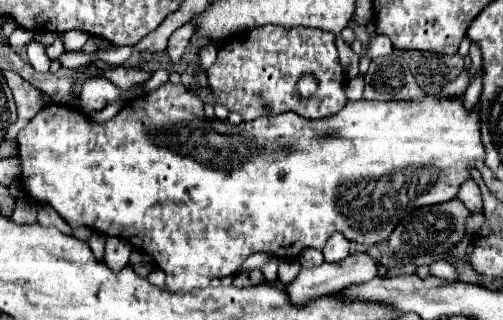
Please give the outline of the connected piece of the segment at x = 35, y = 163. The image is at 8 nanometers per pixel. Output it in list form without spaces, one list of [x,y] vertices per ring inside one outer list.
[[[165,82],[159,90],[147,96],[139,96],[129,100],[109,122],[97,124],[91,122],[79,110],[73,110],[65,104],[51,104],[43,108],[17,136],[19,156],[23,160],[21,182],[25,192],[37,200],[51,204],[59,216],[71,226],[89,226],[101,234],[117,236],[127,240],[133,248],[143,248],[155,260],[155,264],[167,274],[167,288],[171,292],[207,288],[211,278],[233,276],[241,264],[253,252],[269,252],[279,258],[297,258],[305,248],[321,250],[327,238],[333,232],[341,232],[347,240],[373,246],[377,242],[385,242],[393,232],[395,224],[407,216],[407,212],[419,206],[441,204],[457,196],[461,184],[471,180],[471,170],[481,170],[485,148],[479,132],[479,108],[467,110],[463,104],[463,96],[433,96],[425,94],[421,100],[395,100],[395,102],[377,102],[377,100],[357,100],[349,102],[339,114],[325,116],[323,120],[303,120],[297,112],[287,112],[279,116],[263,116],[253,122],[241,122],[239,126],[231,126],[227,120],[205,118],[203,102],[199,96],[189,92],[183,84]]]

